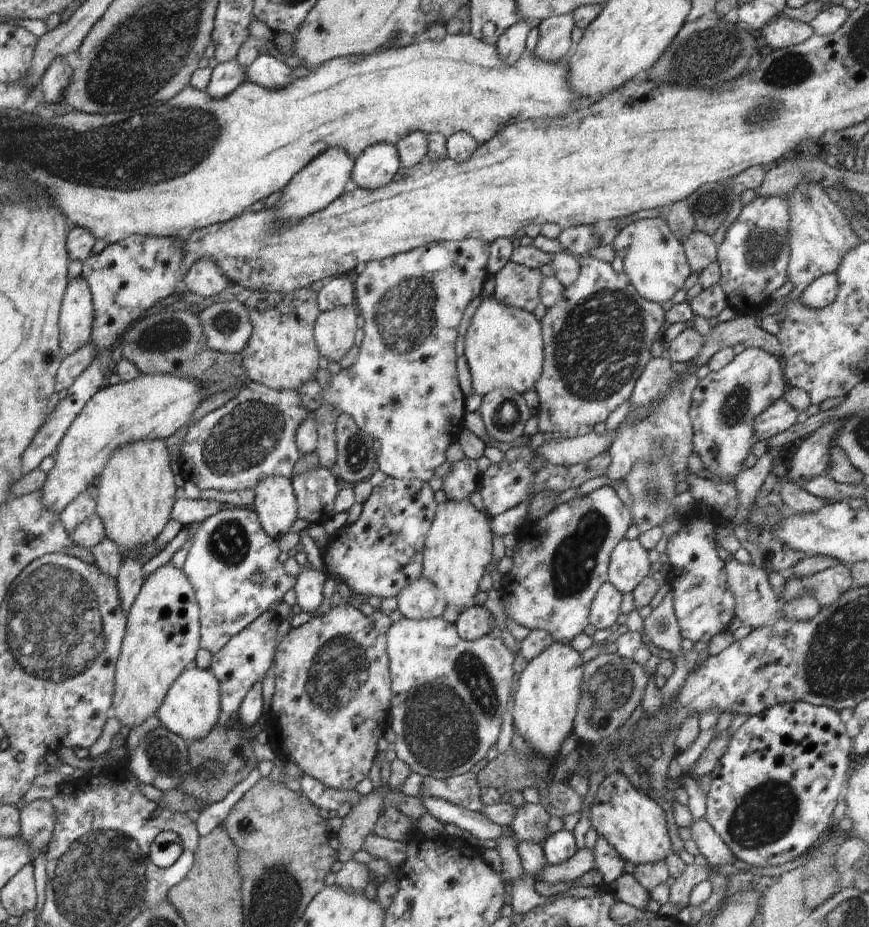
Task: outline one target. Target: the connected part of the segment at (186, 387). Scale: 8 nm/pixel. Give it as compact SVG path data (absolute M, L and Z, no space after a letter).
M140 375L133 381L117 385L103 385L101 389L85 402L72 424L61 438L55 452L54 467L47 473L47 479L41 490L41 502L45 509L59 515L76 497L87 493L87 488L97 482L110 457L124 445L143 439L165 440L172 436L183 424L191 419L197 406L204 402L205 387L192 379L172 375Z

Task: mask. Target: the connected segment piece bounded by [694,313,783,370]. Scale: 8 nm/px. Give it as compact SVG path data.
M737 313L735 318L713 327L711 335L704 337L704 346L701 353L695 358L697 370L707 364L711 356L724 347L732 348L738 343L746 348L765 350L775 356L780 362L783 358L783 350L776 335L771 335L762 327L756 327L755 317Z

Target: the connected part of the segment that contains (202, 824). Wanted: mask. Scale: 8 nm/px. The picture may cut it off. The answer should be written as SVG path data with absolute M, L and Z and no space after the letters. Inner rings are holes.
M253 767L249 772L248 778L244 779L244 782L237 783L235 787L232 787L232 790L229 790L229 793L225 795L223 799L220 799L220 802L212 803L200 812L200 816L195 823L199 838L205 837L207 834L210 834L214 828L220 826L221 822L228 816L228 813L231 812L231 808L261 777L258 767Z

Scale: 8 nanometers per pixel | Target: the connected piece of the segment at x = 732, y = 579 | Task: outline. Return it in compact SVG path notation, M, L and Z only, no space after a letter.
M732 556L730 562L725 562L725 573L727 574L729 589L735 594L735 616L740 618L742 624L755 631L762 627L772 626L781 618L783 607L770 583L768 583L765 569L754 564L743 565Z

